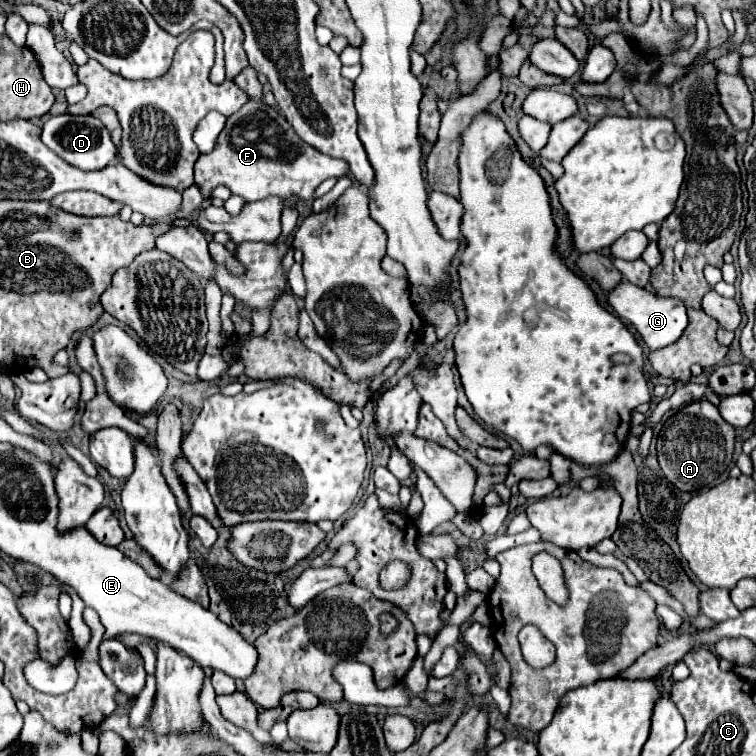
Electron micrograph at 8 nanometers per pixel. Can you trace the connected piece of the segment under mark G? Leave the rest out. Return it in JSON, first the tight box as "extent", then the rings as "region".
{"extent":[608,280,688,350],"region":[[[622,280],[608,294],[608,304],[616,312],[618,318],[622,318],[630,326],[634,326],[634,330],[640,334],[642,342],[650,350],[658,350],[658,348],[664,348],[664,346],[676,342],[682,336],[682,332],[684,332],[684,328],[688,324],[686,308],[684,308],[684,304],[678,298],[662,298],[662,296],[656,296],[656,294],[648,292],[646,288],[640,288],[636,284],[628,282],[628,280]]]}

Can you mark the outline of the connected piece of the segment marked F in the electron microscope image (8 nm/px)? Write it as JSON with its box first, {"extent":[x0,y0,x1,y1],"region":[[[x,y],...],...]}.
{"extent":[194,100,348,202],"region":[[[248,100],[240,112],[226,120],[214,150],[200,154],[194,184],[200,188],[204,200],[210,200],[212,190],[218,186],[230,188],[232,194],[240,194],[246,202],[262,200],[266,196],[282,196],[284,200],[298,196],[300,200],[308,200],[326,178],[342,178],[346,174],[348,164],[344,160],[316,152],[292,132],[292,126],[280,112],[266,102]]]}

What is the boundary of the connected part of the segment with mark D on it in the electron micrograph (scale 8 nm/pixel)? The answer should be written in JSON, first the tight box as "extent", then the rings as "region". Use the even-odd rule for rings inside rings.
{"extent":[40,114,116,170],"region":[[[70,114],[50,116],[42,124],[40,138],[54,154],[58,154],[62,160],[66,160],[68,164],[72,164],[80,170],[100,170],[100,168],[108,166],[116,154],[116,148],[110,140],[108,130],[102,126],[102,122],[98,118],[92,118],[92,116],[70,116]]]}

